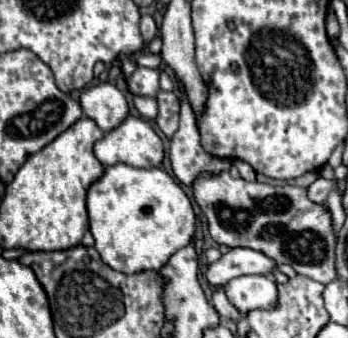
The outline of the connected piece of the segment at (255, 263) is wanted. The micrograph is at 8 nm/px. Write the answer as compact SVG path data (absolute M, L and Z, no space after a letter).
M236 247L236 249L230 249L226 255L222 255L220 261L216 261L208 267L206 279L214 287L224 287L234 277L270 275L274 269L278 269L278 265L268 255L254 251L254 249Z

